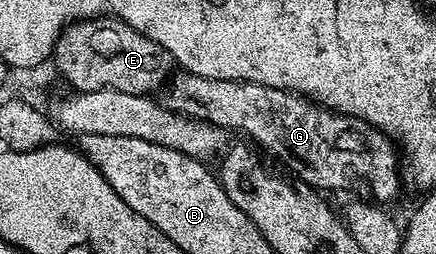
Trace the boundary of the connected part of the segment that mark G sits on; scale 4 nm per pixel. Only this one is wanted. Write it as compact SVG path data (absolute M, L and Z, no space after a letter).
M179 73L170 80L166 91L165 105L168 109L176 111L179 115L188 115L190 119L211 123L228 133L240 131L241 134L248 135L253 142L260 143L273 158L280 159L292 171L290 174L298 182L306 183L308 188L318 189L323 193L339 191L342 187L349 186L351 179L356 179L367 186L368 193L372 195L370 198L376 204L387 205L390 199L395 199L399 195L401 159L397 154L396 144L392 143L389 136L357 117L330 111L327 107L314 103L312 99L297 94L296 91L266 87L257 81L210 79Z

